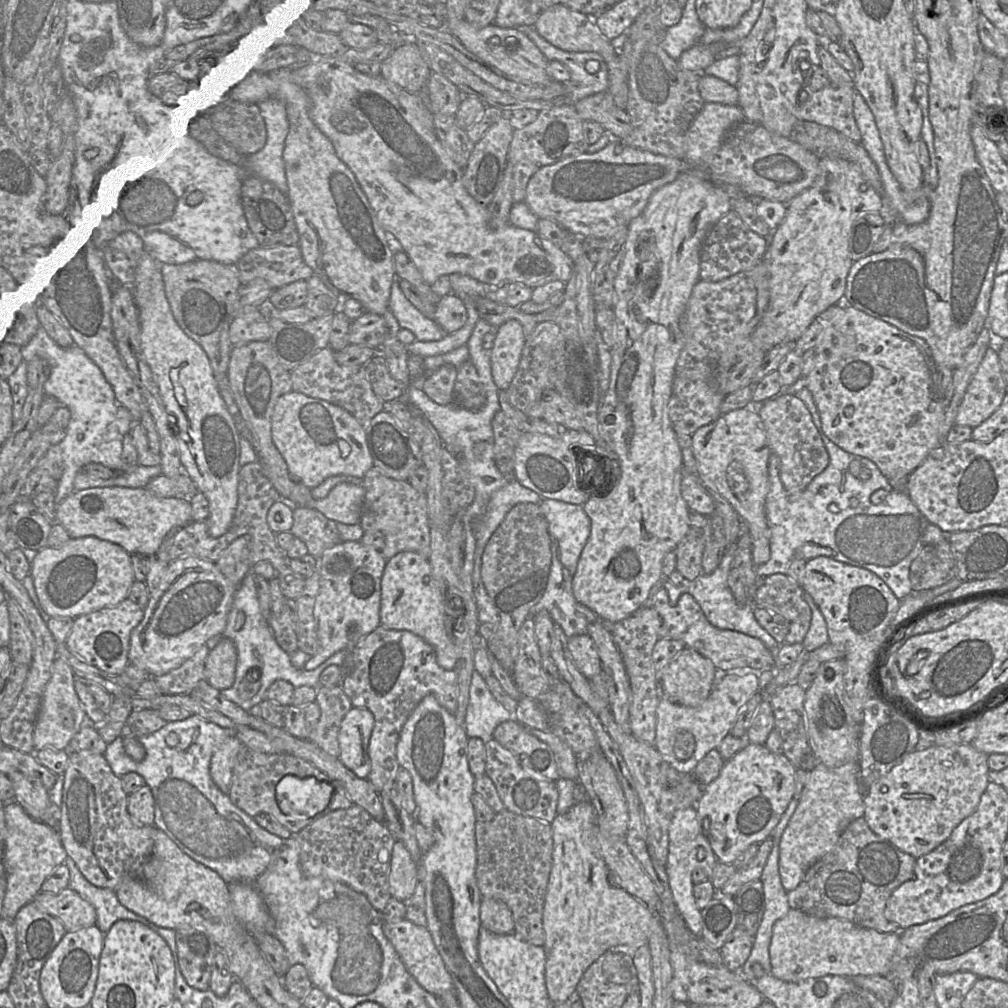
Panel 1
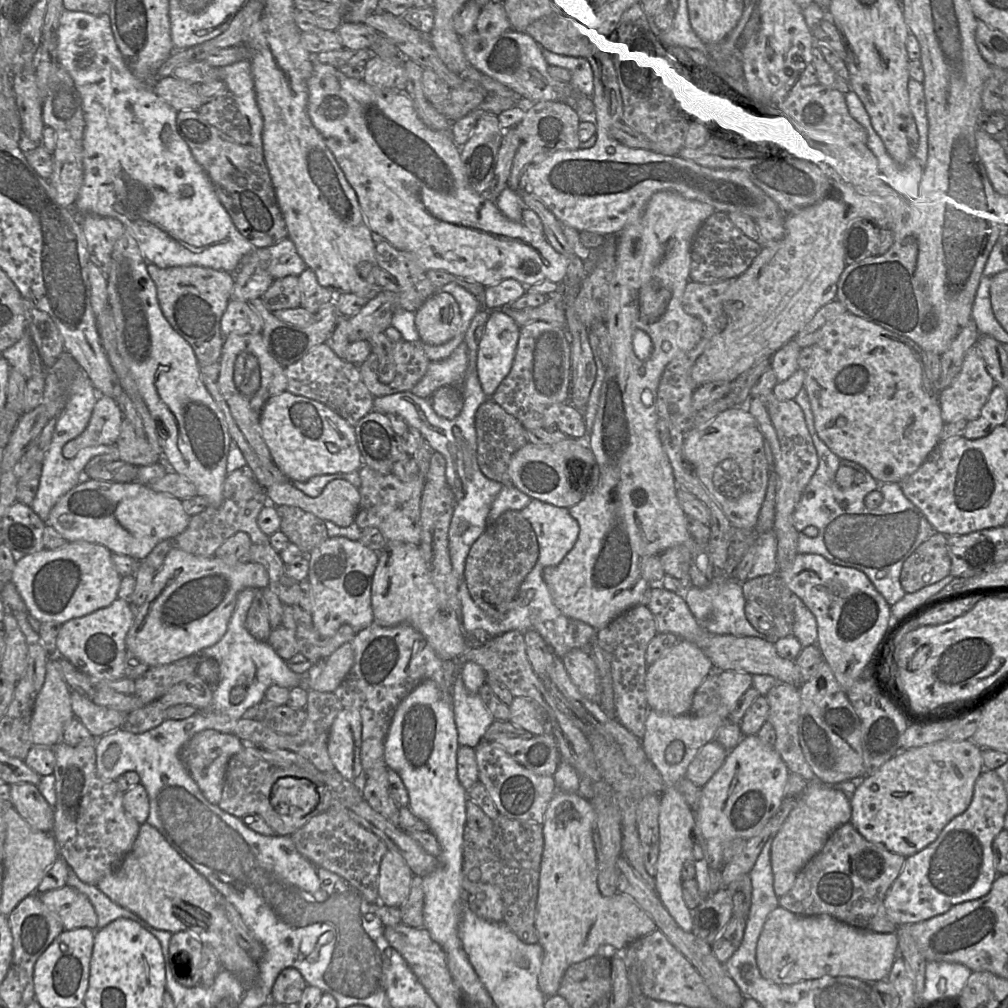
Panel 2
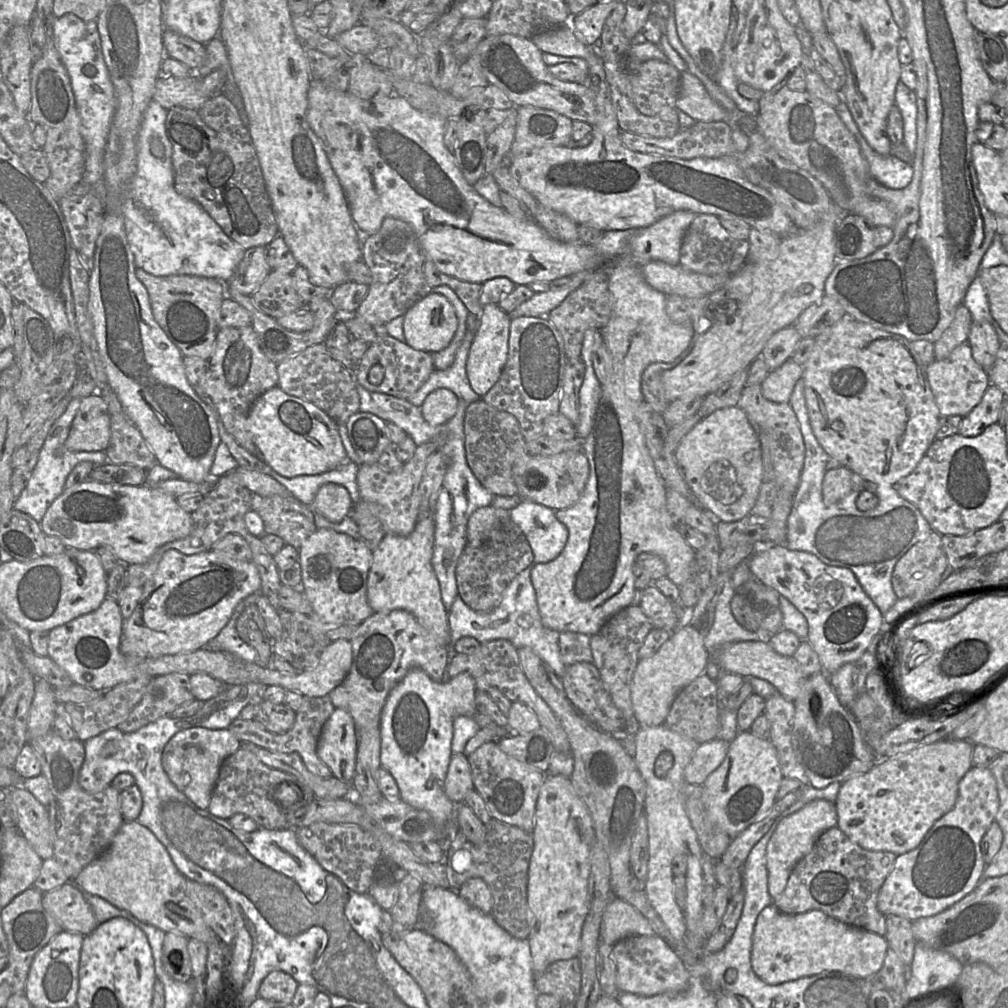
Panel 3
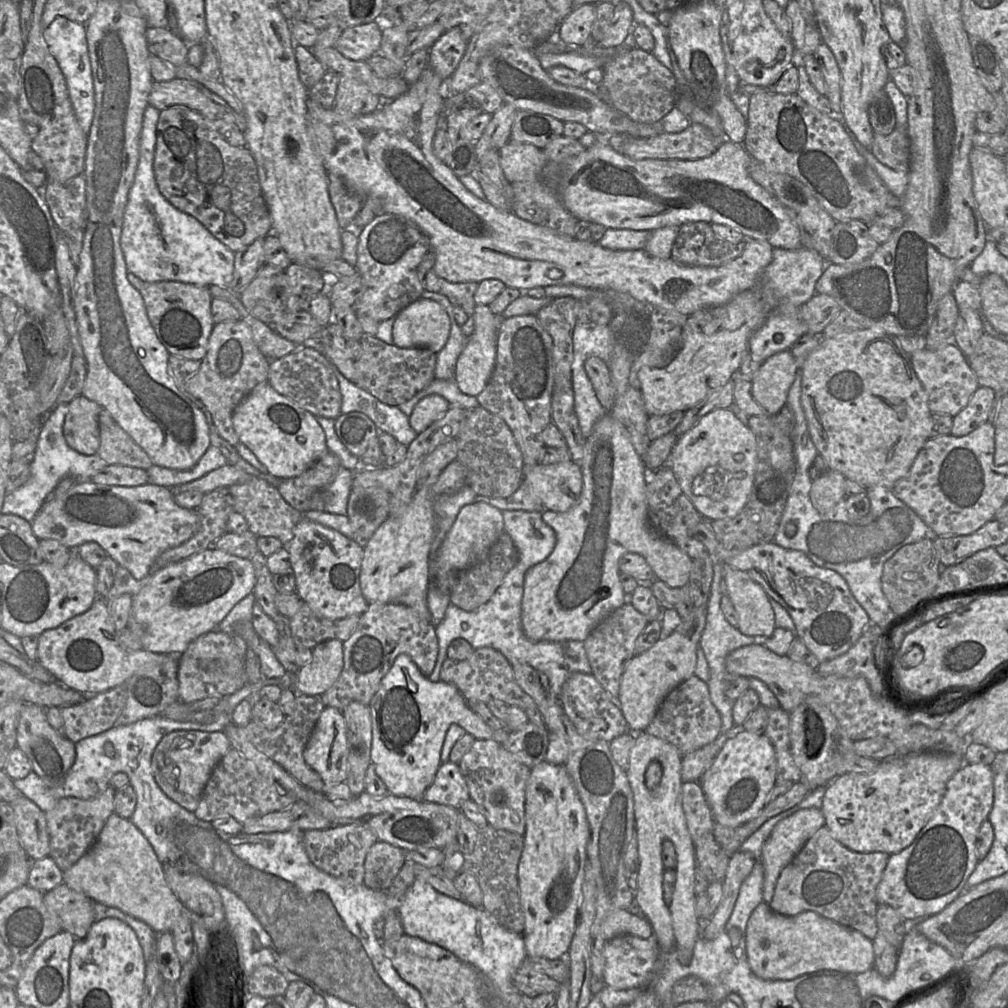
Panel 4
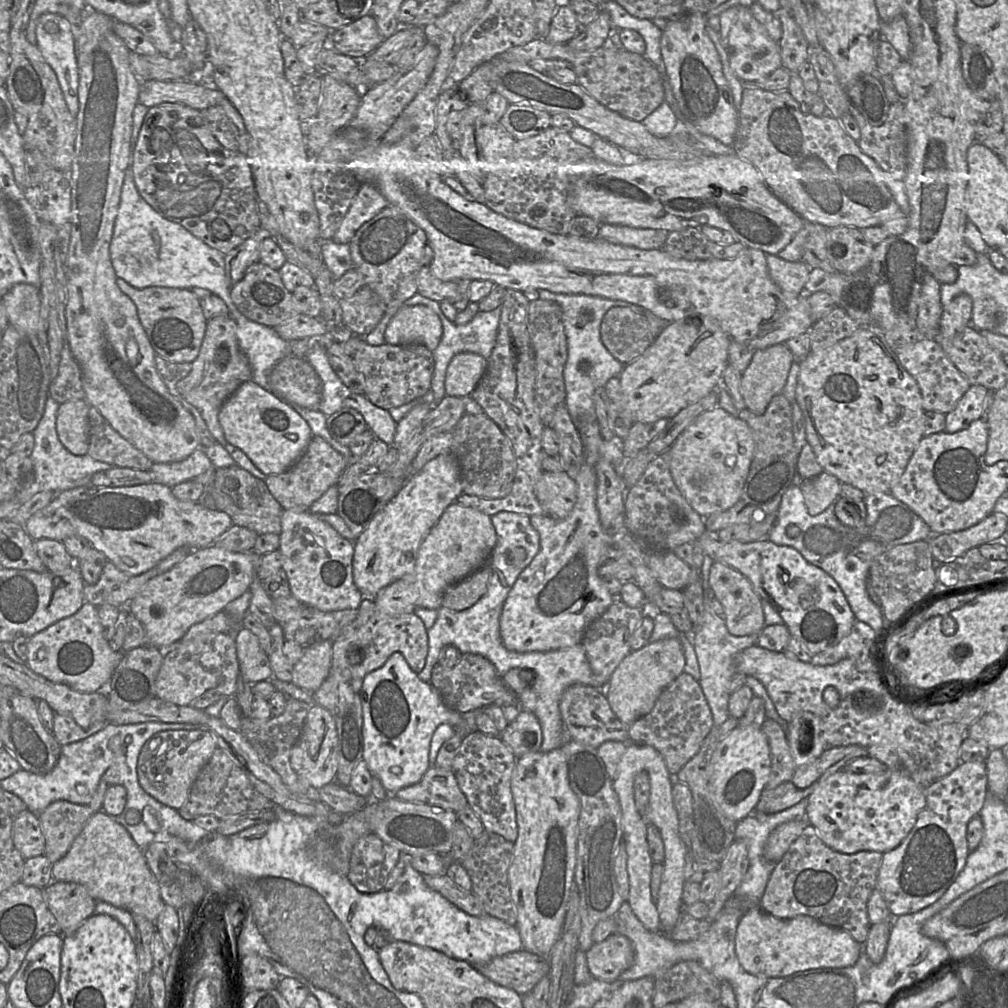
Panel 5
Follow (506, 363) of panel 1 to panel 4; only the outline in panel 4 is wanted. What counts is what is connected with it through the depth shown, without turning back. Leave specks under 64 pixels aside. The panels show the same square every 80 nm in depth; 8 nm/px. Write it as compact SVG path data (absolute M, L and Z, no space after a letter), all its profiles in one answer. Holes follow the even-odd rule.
M483 304L476 305L473 317L475 330L457 358L453 378L463 393L476 397L484 390L495 368L500 320Z

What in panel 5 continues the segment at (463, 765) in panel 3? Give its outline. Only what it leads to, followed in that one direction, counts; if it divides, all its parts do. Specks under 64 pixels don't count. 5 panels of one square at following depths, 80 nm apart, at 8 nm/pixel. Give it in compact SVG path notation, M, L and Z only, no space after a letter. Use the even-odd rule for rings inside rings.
M431 766L416 784L390 794L407 802L425 803L455 813L467 806L452 770Z

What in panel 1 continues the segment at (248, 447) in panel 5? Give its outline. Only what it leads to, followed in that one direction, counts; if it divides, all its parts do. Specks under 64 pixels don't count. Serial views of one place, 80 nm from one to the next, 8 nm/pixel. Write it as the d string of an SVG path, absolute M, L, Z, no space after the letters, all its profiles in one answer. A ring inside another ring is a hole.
M291 391L278 399L271 419L271 435L287 463L289 473L311 489L332 476L346 475L362 479L373 468L363 425L343 408L300 392Z

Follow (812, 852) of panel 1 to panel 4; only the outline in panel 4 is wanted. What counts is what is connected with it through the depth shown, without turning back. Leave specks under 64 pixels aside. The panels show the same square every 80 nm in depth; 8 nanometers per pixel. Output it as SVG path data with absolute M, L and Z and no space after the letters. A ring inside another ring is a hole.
M812 807L799 810L793 815L781 820L774 827L762 850L762 863L764 867L763 899L765 903L771 901L782 870L792 861L815 832L824 826L825 817L821 809Z

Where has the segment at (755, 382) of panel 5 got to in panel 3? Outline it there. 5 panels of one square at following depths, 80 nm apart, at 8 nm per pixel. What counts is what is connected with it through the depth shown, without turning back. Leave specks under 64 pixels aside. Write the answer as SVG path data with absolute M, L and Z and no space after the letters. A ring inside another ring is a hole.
M789 359L779 368L768 373L760 385L761 393L768 401L786 404L801 376L802 367Z

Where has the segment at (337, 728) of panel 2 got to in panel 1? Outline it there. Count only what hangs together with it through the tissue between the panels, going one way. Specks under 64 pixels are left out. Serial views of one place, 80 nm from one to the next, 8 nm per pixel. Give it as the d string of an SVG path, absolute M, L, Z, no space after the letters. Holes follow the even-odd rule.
M352 707L343 718L339 735L339 760L358 777L367 779L371 771L368 746L374 716L366 708Z

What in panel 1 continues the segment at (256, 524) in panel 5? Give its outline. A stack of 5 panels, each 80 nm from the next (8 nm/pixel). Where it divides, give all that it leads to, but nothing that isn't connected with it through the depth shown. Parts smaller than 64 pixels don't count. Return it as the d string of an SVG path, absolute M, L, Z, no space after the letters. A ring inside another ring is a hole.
M294 507L293 525L289 532L303 541L308 555L316 559L342 541L337 522L308 507Z

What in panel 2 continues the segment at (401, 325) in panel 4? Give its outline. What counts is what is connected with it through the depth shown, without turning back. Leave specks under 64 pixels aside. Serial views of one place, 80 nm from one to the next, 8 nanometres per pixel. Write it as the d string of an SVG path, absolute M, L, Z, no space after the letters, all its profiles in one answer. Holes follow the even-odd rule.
M437 291L415 311L415 326L419 341L429 345L441 345L458 333L461 325L460 308L455 298Z

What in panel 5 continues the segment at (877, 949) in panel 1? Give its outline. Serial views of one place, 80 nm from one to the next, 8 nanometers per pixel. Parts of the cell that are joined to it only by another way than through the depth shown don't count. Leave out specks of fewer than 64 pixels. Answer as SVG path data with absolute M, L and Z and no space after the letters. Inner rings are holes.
M760 907L741 917L735 938L735 953L743 969L751 974L768 977L787 977L813 968L844 968L853 965L863 951L863 944L857 942L847 931L823 924L811 916L799 915L792 919L779 919Z

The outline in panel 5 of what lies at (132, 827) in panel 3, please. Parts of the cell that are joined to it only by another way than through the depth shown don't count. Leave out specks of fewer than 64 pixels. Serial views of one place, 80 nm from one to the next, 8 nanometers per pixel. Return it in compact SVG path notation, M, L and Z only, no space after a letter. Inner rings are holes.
M98 811L85 824L66 855L52 864L53 881L83 885L97 901L105 901L155 922L166 906L143 849L113 816Z

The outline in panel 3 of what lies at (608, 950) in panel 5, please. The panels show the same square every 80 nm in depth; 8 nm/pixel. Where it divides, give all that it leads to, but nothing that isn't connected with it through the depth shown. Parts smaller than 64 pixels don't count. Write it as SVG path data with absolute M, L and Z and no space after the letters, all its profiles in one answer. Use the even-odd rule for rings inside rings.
M658 935L629 936L613 946L616 965L616 985L620 993L630 992L643 996L678 993L686 989L690 973L669 943Z

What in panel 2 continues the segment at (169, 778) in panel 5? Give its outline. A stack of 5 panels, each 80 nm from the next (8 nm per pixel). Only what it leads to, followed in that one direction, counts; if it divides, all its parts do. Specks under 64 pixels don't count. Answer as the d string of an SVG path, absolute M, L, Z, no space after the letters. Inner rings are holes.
M216 730L196 733L180 750L179 757L203 796L212 804L218 804L223 790L229 760L243 748L242 741L234 734Z

